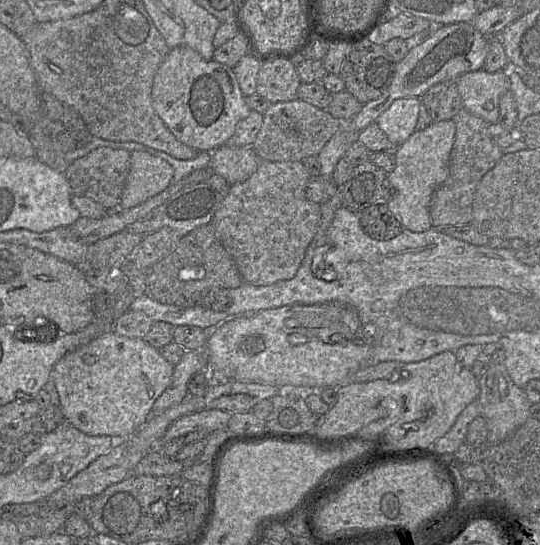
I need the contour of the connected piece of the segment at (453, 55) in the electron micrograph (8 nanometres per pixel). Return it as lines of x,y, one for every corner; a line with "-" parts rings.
459,22
447,26
434,26
431,33
411,42
408,54
396,64
393,80
379,98
363,104
361,110
350,121
343,122
352,132
360,132
386,111
399,98
419,97
432,86
456,81
461,75
483,69
488,52
488,37
472,22

